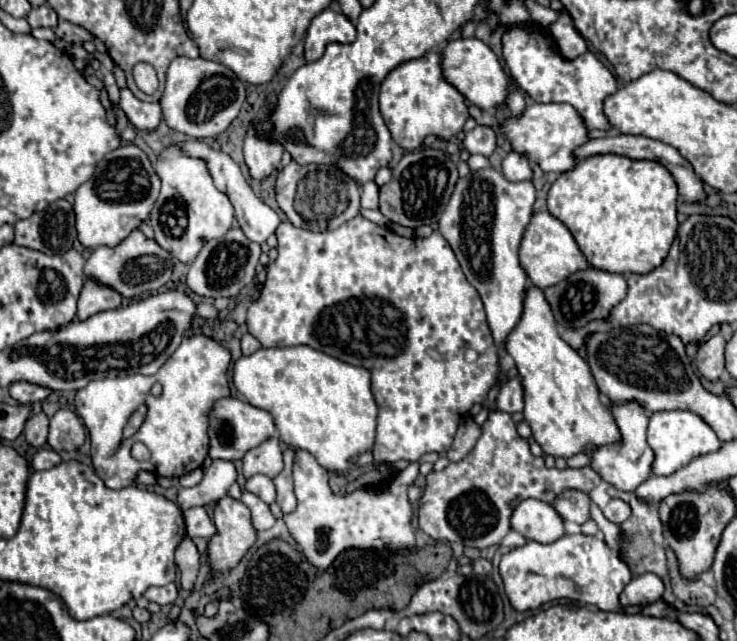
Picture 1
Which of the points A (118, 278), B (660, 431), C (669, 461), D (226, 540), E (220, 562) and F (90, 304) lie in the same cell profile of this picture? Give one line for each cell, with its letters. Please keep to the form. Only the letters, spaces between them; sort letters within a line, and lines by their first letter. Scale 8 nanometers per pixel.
A
B C
D E
F

